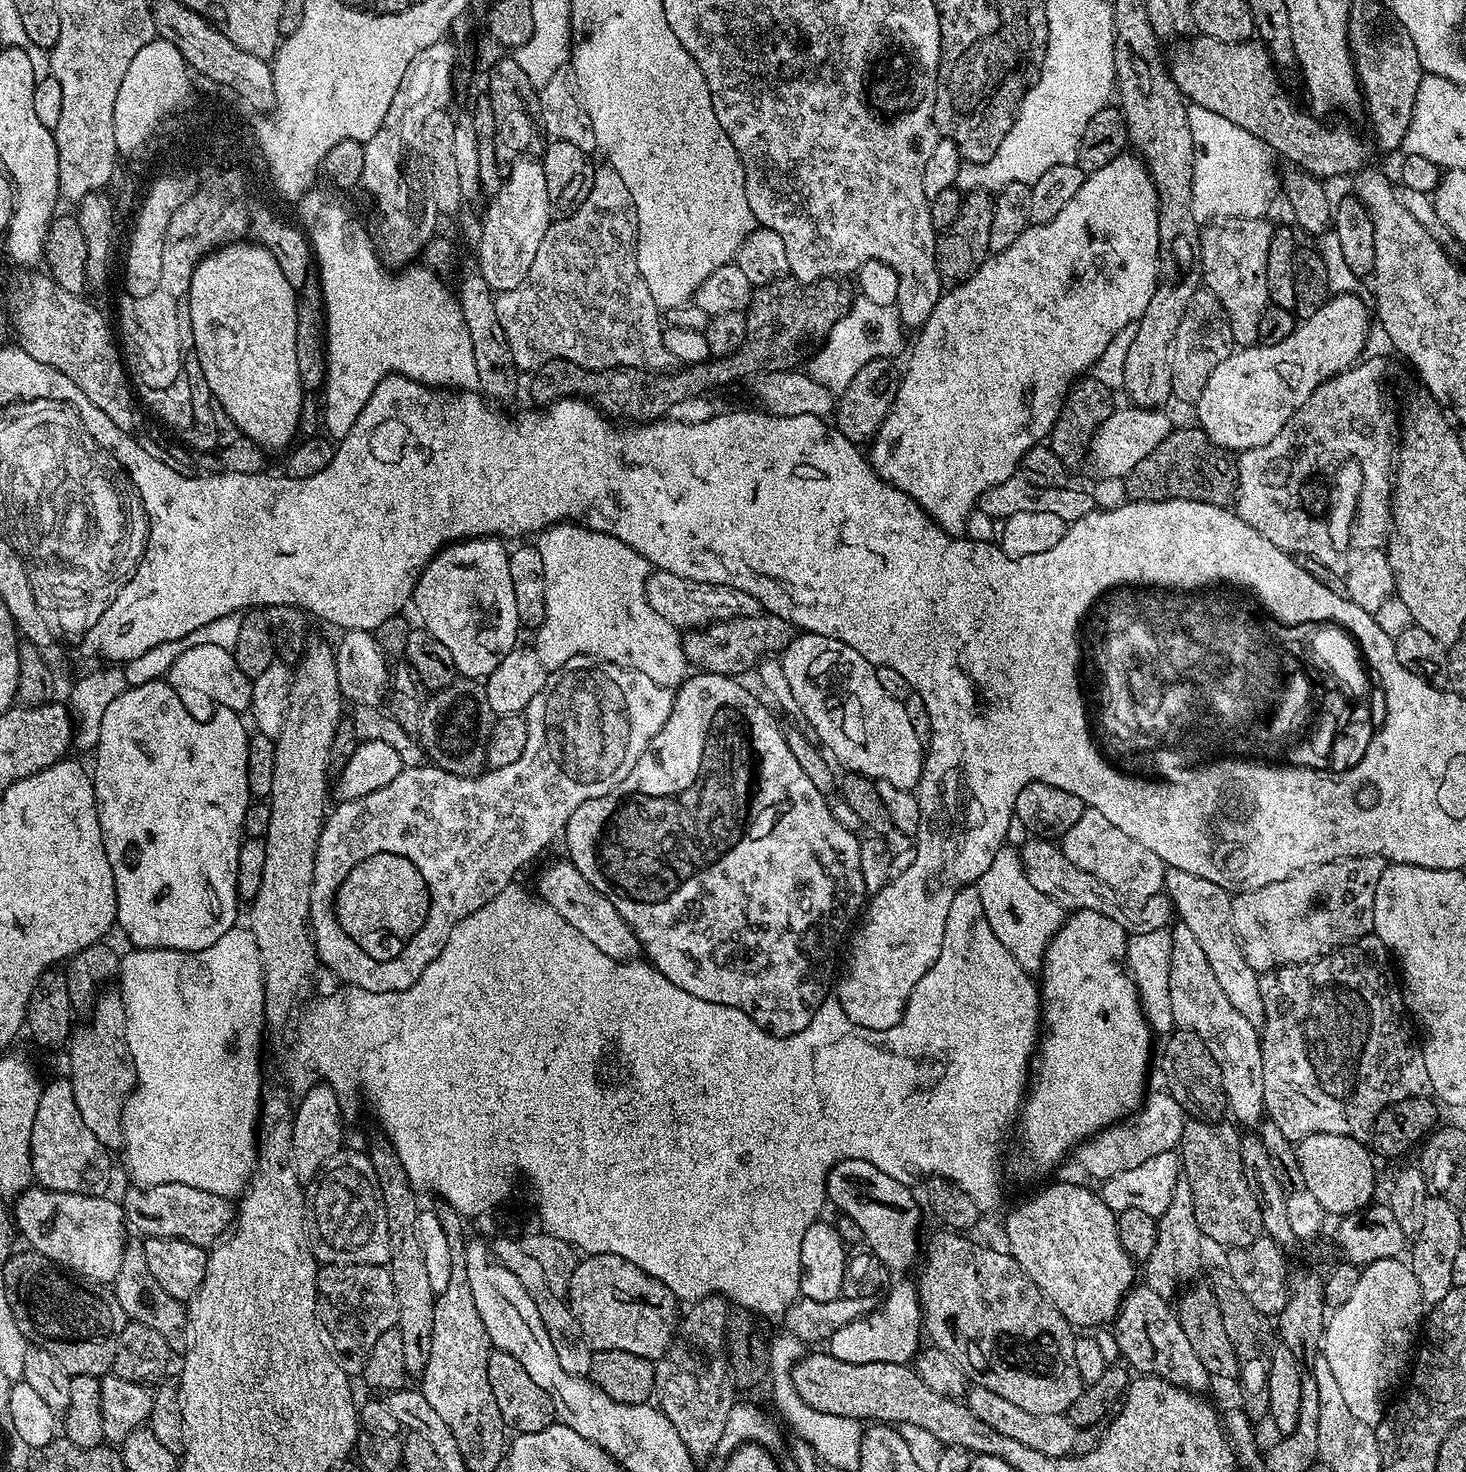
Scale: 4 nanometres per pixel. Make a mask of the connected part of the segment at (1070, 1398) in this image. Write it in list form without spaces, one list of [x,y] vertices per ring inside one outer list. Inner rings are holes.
[[[939,1230],[932,1236],[932,1241],[927,1241],[926,1251],[922,1256],[922,1264],[924,1260],[924,1269],[920,1272],[920,1277],[914,1280],[916,1291],[920,1297],[920,1314],[922,1317],[922,1328],[933,1345],[942,1350],[946,1350],[946,1354],[950,1354],[950,1358],[954,1358],[954,1362],[958,1362],[958,1366],[964,1368],[964,1373],[968,1375],[969,1381],[973,1385],[990,1390],[994,1394],[998,1394],[998,1398],[1006,1398],[1006,1402],[1014,1402],[1014,1406],[1026,1410],[1029,1414],[1065,1414],[1068,1407],[1076,1399],[1080,1393],[1084,1391],[1086,1385],[1084,1379],[1078,1374],[1078,1362],[1074,1358],[1074,1342],[1077,1333],[1074,1331],[1073,1325],[1068,1323],[1068,1319],[1054,1307],[1046,1298],[1046,1294],[1042,1294],[1042,1290],[1038,1290],[1038,1286],[1034,1286],[1034,1282],[1030,1282],[1030,1278],[1026,1274],[1026,1270],[1022,1270],[1022,1266],[1018,1266],[1018,1262],[1007,1251],[996,1248],[983,1248],[980,1244],[975,1244],[969,1237],[964,1234],[957,1234],[951,1230]]]

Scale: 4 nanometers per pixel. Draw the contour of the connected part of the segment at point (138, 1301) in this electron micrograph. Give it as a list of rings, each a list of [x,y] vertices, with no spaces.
[[[129,1239],[125,1243],[122,1266],[118,1266],[118,1274],[114,1281],[114,1295],[118,1306],[122,1306],[125,1317],[131,1323],[150,1326],[150,1330],[158,1330],[158,1334],[166,1338],[168,1347],[173,1353],[183,1353],[185,1305],[181,1301],[170,1298],[170,1294],[166,1294],[166,1290],[158,1286],[158,1281],[154,1279],[154,1274],[150,1274],[150,1266],[146,1262],[144,1240],[135,1239]]]

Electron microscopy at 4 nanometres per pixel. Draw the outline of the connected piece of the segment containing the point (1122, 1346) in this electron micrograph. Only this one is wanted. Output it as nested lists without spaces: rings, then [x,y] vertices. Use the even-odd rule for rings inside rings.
[[[1147,1286],[1133,1287],[1120,1301],[1114,1319],[1114,1333],[1120,1355],[1129,1369],[1137,1368],[1137,1373],[1161,1376],[1174,1386],[1187,1388],[1193,1394],[1207,1393],[1204,1391],[1210,1379],[1208,1366],[1198,1358],[1198,1354],[1194,1354],[1186,1338],[1186,1330],[1182,1330],[1173,1305],[1165,1297],[1154,1294],[1154,1290]]]

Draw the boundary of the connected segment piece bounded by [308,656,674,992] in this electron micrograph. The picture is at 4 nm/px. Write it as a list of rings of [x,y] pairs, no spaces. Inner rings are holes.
[[[575,656],[561,668],[555,669],[549,675],[546,686],[542,686],[542,690],[530,698],[530,706],[526,709],[526,750],[522,750],[522,758],[518,758],[518,762],[485,770],[478,776],[450,774],[435,766],[405,766],[398,778],[394,778],[394,782],[382,790],[374,790],[362,798],[339,801],[335,805],[337,808],[327,813],[318,838],[310,890],[310,908],[314,908],[314,916],[308,916],[308,923],[319,963],[332,968],[333,974],[344,980],[340,982],[353,988],[371,992],[401,992],[414,986],[422,970],[426,970],[426,966],[438,958],[446,938],[450,938],[450,930],[454,930],[462,918],[474,914],[474,910],[486,906],[486,902],[493,900],[503,888],[509,887],[515,881],[512,879],[516,871],[526,867],[555,836],[557,839],[563,833],[570,814],[574,814],[582,802],[610,794],[610,790],[614,790],[614,786],[618,786],[618,782],[622,782],[630,770],[634,770],[654,734],[666,726],[673,695],[673,689],[663,688],[654,682],[654,678],[646,678],[644,672],[629,671],[590,656]],[[380,856],[384,856],[384,860],[388,860],[386,856],[392,856],[408,862],[412,866],[410,870],[414,870],[418,876],[414,878],[414,886],[418,886],[416,894],[404,894],[408,888],[396,888],[396,892],[400,892],[394,894],[398,904],[396,910],[402,910],[408,896],[416,896],[418,902],[424,904],[418,904],[416,914],[414,910],[410,912],[410,926],[398,926],[396,922],[396,930],[378,926],[362,932],[350,932],[340,918],[340,894],[344,888],[350,892],[360,892],[360,888],[364,890],[364,886],[372,884],[374,862]]]

